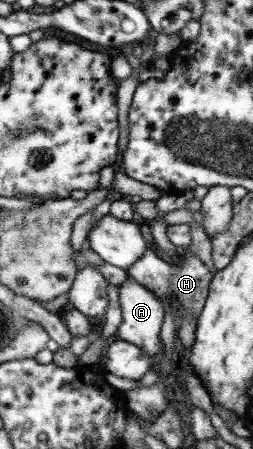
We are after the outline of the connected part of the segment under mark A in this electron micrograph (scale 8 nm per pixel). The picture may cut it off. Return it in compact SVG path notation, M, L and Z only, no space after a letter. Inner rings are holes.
M128 277L117 285L118 307L120 307L121 321L116 330L116 339L124 340L142 348L150 356L156 355L160 349L159 329L164 319L162 302L150 289L142 287Z

